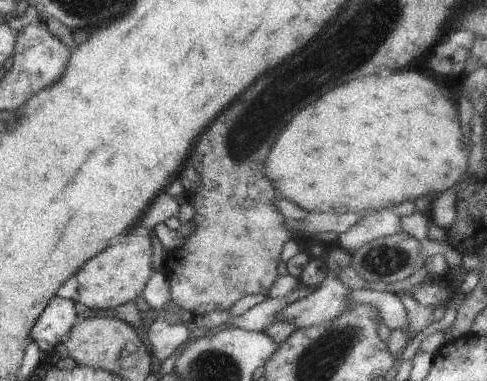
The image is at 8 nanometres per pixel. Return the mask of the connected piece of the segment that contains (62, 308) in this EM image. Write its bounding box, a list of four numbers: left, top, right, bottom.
[31,298,78,354]

